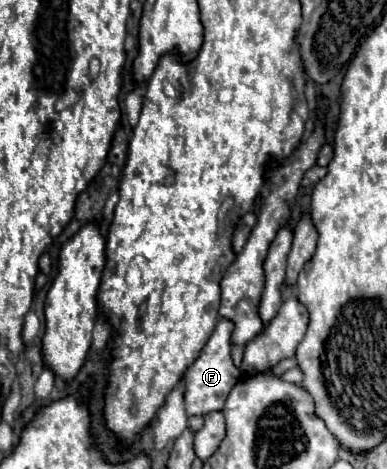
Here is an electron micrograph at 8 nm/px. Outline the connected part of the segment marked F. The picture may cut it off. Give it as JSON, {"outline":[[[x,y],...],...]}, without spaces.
{"outline":[[[221,318],[215,326],[215,332],[211,334],[209,342],[201,350],[199,358],[193,362],[193,366],[185,372],[185,410],[187,416],[205,416],[213,410],[221,410],[227,394],[237,384],[241,370],[233,366],[231,360],[231,330],[233,322]]]}

